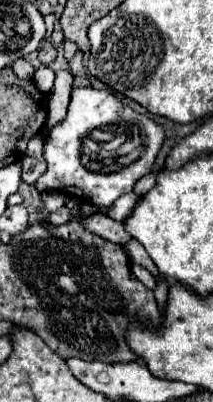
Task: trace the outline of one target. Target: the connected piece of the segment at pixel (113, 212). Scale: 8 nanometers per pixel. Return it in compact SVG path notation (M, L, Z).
M131 191L131 193L127 193L127 195L121 195L119 201L115 201L113 205L109 205L107 209L103 209L103 213L105 213L107 217L115 219L115 221L125 221L125 219L133 213L137 201L139 201L139 195Z

